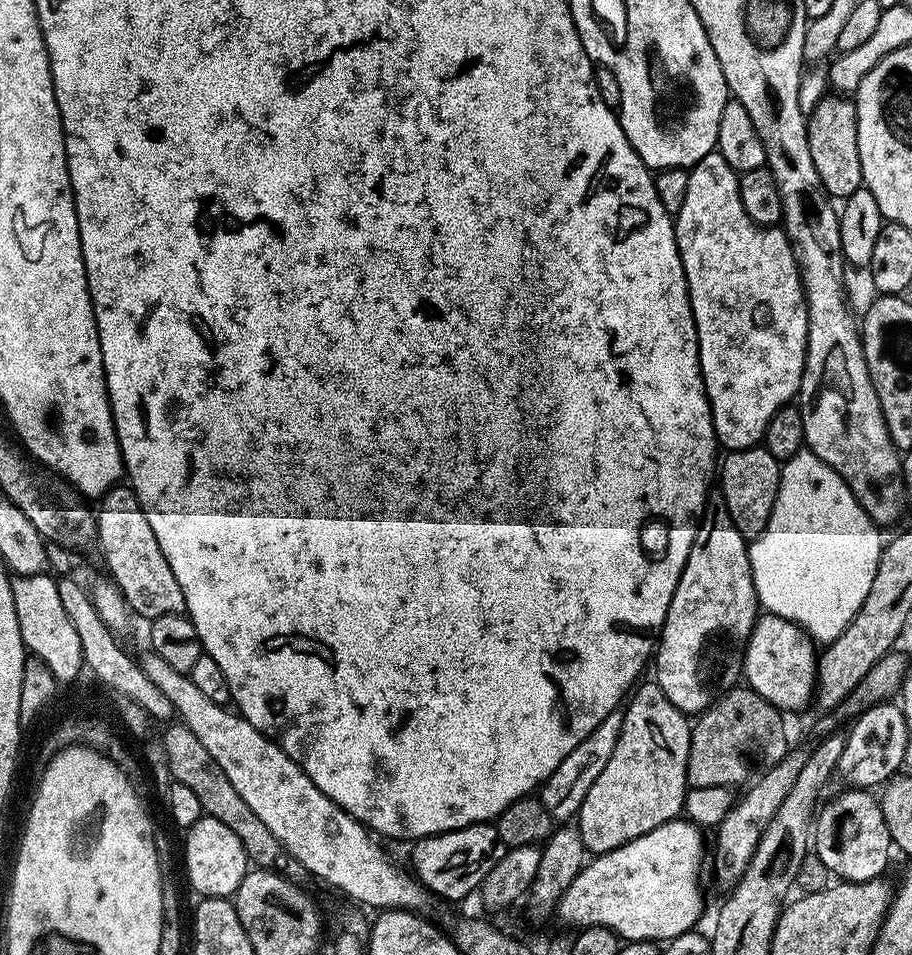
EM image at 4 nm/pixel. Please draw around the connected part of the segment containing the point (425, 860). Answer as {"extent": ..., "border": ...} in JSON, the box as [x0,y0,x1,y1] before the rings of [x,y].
{"extent":[410,822,506,900],"border":[[[488,822],[455,828],[453,832],[440,832],[436,836],[424,836],[415,841],[411,848],[410,868],[416,880],[433,897],[441,896],[444,900],[460,900],[471,892],[475,893],[506,851],[498,830]]]}

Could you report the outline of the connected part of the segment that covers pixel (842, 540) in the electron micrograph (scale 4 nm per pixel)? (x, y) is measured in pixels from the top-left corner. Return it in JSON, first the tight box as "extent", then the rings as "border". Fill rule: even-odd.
{"extent":[748,450,880,646],"border":[[[802,450],[794,454],[794,458],[783,461],[780,489],[764,533],[748,546],[759,607],[764,612],[786,618],[813,641],[824,646],[831,644],[844,632],[846,618],[858,614],[862,602],[866,602],[866,594],[870,594],[870,582],[874,582],[880,561],[880,532],[833,468],[826,466],[826,462],[819,460],[813,452]]]}

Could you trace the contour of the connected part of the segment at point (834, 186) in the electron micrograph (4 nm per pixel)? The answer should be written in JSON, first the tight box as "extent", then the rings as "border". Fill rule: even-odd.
{"extent":[808,94,864,202],"border":[[[828,94],[817,103],[808,121],[810,138],[810,155],[818,169],[818,178],[829,196],[843,202],[847,196],[854,194],[864,182],[862,162],[858,158],[858,118],[856,117],[855,99],[844,94]]]}

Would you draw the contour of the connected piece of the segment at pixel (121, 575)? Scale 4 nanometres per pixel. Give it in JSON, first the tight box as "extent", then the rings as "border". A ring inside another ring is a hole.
{"extent":[95,486,183,622],"border":[[[128,486],[109,488],[99,497],[98,504],[95,539],[98,544],[100,540],[107,575],[116,583],[129,608],[137,617],[145,616],[148,622],[162,614],[183,613],[182,586],[178,586],[178,578],[174,578],[174,570],[170,570],[170,562],[166,562],[166,554],[158,546],[158,538],[154,538],[154,530],[146,522],[136,493]]]}

